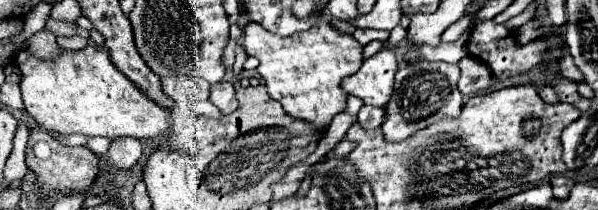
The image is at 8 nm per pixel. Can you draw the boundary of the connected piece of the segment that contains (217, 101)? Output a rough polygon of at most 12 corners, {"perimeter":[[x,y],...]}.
{"perimeter":[[231,82],[211,86],[211,104],[223,114],[239,108]]}

